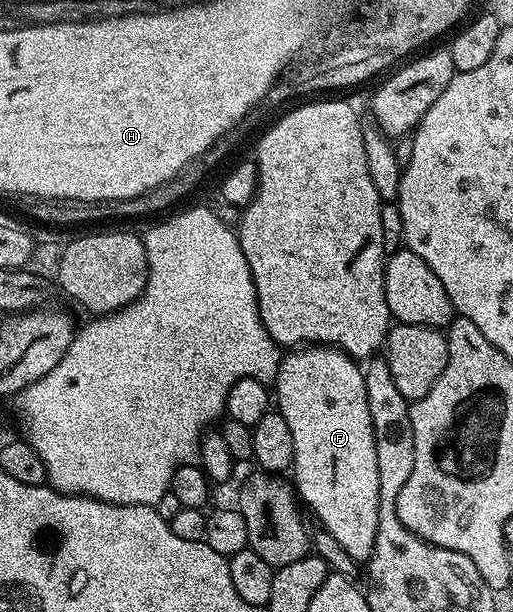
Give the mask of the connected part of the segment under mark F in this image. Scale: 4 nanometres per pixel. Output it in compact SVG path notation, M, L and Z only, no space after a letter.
M306 344L283 357L278 378L272 384L277 413L288 420L294 441L292 482L297 497L308 510L310 505L311 512L322 521L321 529L327 530L359 564L374 553L380 508L376 440L362 371L355 359L335 346Z

